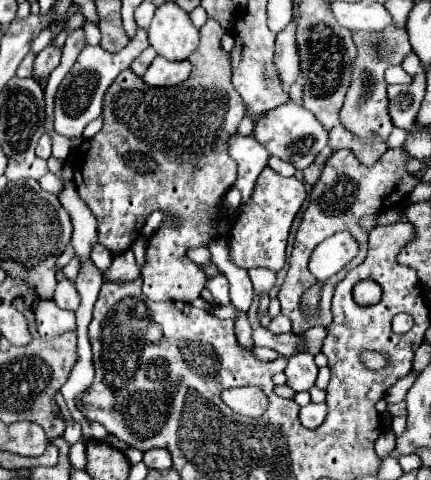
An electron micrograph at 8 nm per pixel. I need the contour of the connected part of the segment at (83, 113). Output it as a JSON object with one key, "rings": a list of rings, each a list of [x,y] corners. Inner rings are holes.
{"rings":[[[137,30],[137,36],[117,54],[105,52],[99,46],[87,46],[75,66],[71,68],[71,72],[65,76],[65,80],[61,82],[57,96],[55,96],[55,132],[61,136],[67,136],[69,140],[77,138],[83,134],[85,126],[89,122],[93,122],[97,116],[101,116],[103,110],[103,96],[105,90],[111,86],[111,82],[119,76],[119,72],[123,72],[125,68],[131,66],[131,62],[149,46],[147,42],[147,30]]]}

